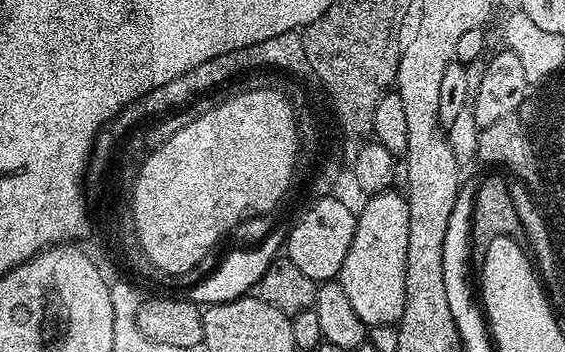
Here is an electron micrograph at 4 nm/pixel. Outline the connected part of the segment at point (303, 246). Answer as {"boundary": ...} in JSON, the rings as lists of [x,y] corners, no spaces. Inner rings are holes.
{"boundary":[[[338,195],[320,196],[314,201],[315,205],[296,222],[290,226],[286,233],[285,256],[286,259],[293,262],[293,266],[298,266],[304,274],[309,274],[309,278],[313,278],[317,282],[326,282],[334,280],[339,275],[341,266],[345,262],[345,254],[349,254],[349,246],[353,242],[353,234],[355,233],[356,213],[351,212],[351,208],[343,200],[338,200]]]}

